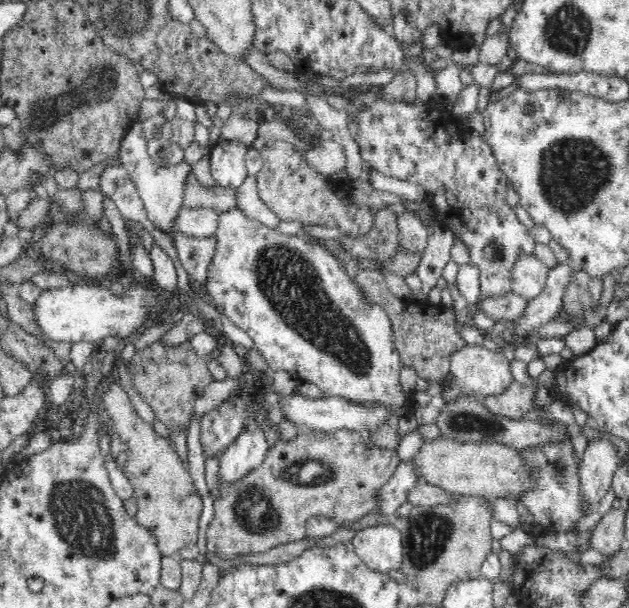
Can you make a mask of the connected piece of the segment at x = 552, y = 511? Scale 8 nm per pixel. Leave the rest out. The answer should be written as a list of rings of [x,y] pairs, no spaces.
[[[565,440],[561,444],[545,444],[537,452],[526,449],[521,450],[521,453],[525,455],[531,469],[537,471],[537,483],[539,483],[537,490],[529,490],[518,499],[519,505],[524,506],[533,514],[534,524],[531,534],[567,533],[571,527],[575,527],[581,517],[589,514],[589,512],[584,512],[584,508],[580,506],[578,487],[579,459],[575,457],[571,440]]]

